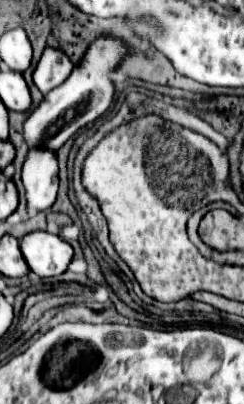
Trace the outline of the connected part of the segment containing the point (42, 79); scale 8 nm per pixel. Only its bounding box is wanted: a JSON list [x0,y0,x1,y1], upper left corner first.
[34,47,74,95]

